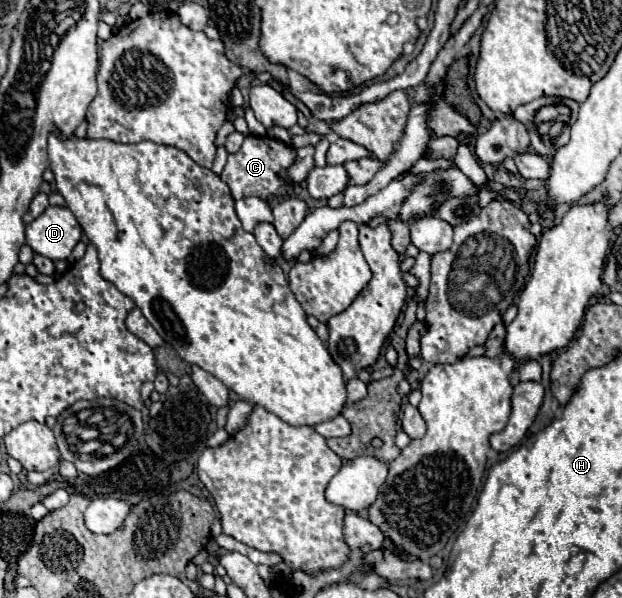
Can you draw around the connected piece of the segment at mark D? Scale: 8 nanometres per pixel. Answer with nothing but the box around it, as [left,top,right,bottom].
[26,207,82,261]

